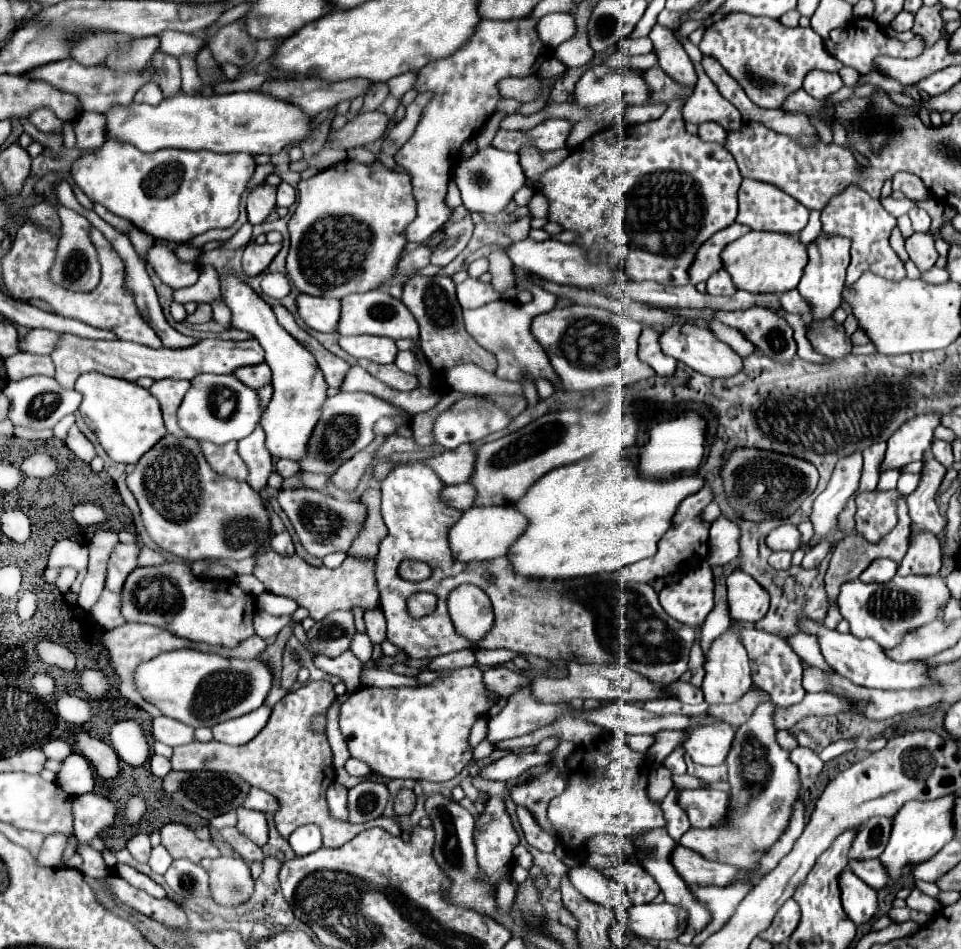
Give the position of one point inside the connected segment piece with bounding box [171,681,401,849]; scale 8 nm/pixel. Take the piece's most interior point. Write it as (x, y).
(285, 759)

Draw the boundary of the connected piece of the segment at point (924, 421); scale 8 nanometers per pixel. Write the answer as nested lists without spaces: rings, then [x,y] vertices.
[[[939,413],[917,415],[905,421],[887,441],[881,471],[901,469],[911,461],[921,461],[933,441],[933,429],[939,425]]]

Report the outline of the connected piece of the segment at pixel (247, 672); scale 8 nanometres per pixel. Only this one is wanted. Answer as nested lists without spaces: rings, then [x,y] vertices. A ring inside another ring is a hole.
[[[179,649],[141,663],[133,671],[133,681],[143,699],[153,703],[165,717],[191,727],[213,727],[259,709],[271,689],[273,677],[269,667],[259,659],[235,661],[193,649]]]

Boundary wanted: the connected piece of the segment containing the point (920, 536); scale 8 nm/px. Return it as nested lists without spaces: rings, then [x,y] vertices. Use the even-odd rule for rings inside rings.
[[[927,531],[911,535],[909,551],[899,565],[899,575],[917,575],[917,573],[939,573],[941,569],[941,547],[937,537]]]

